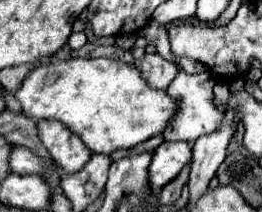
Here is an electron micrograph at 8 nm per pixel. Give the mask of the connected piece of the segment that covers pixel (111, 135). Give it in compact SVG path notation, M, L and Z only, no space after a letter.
M65 59L54 60L48 65L42 65L34 69L20 89L16 91L16 99L22 103L22 111L32 119L58 119L74 133L80 135L84 145L92 153L104 153L110 155L118 149L132 149L138 143L162 135L172 121L172 115L176 115L180 101L176 97L170 97L166 89L152 89L142 79L138 69L124 61L116 59Z

